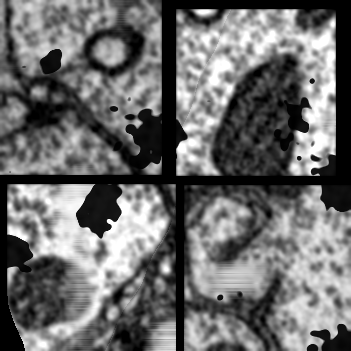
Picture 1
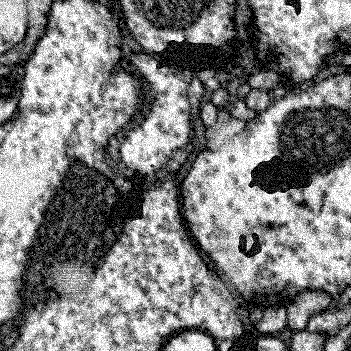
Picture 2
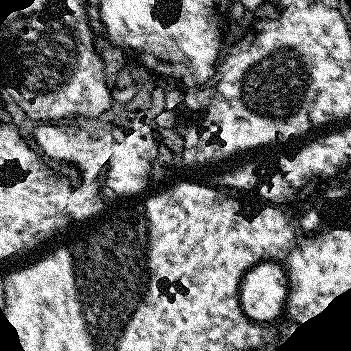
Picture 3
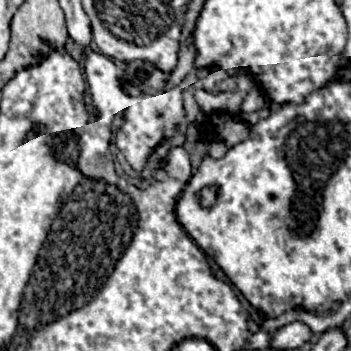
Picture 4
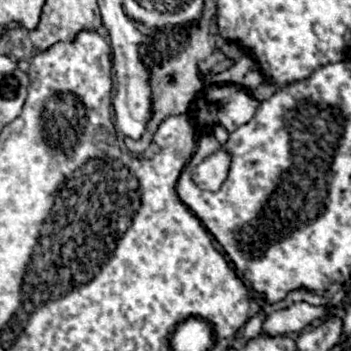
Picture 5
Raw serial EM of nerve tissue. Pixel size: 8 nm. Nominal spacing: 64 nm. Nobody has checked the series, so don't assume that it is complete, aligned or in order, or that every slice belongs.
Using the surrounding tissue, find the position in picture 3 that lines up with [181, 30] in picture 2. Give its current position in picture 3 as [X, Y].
[72, 78]

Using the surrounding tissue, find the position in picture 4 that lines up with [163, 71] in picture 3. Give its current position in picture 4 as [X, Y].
[263, 71]

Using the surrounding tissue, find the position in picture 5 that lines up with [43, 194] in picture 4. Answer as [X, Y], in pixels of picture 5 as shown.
[45, 170]

